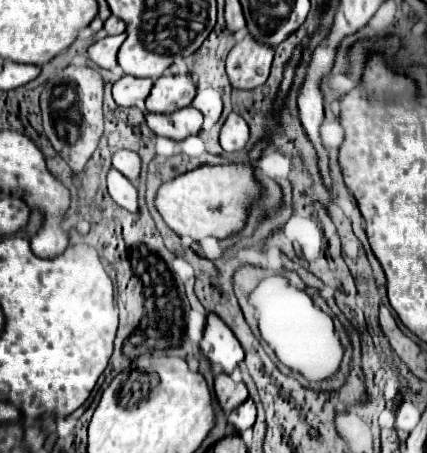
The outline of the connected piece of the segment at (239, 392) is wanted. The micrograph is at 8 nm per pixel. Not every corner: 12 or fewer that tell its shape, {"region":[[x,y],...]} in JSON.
{"region":[[218,374],[214,392],[220,408],[230,414],[246,398],[248,390],[232,382],[228,374]]}

